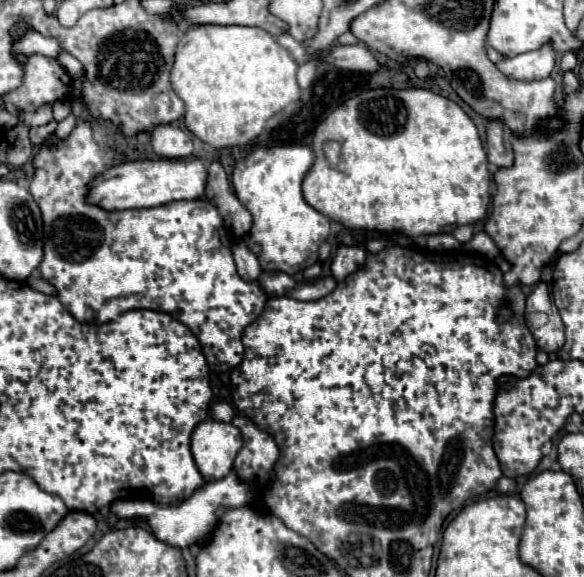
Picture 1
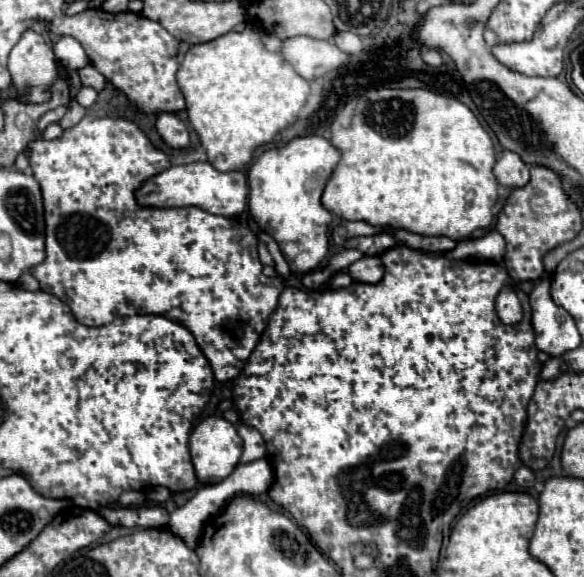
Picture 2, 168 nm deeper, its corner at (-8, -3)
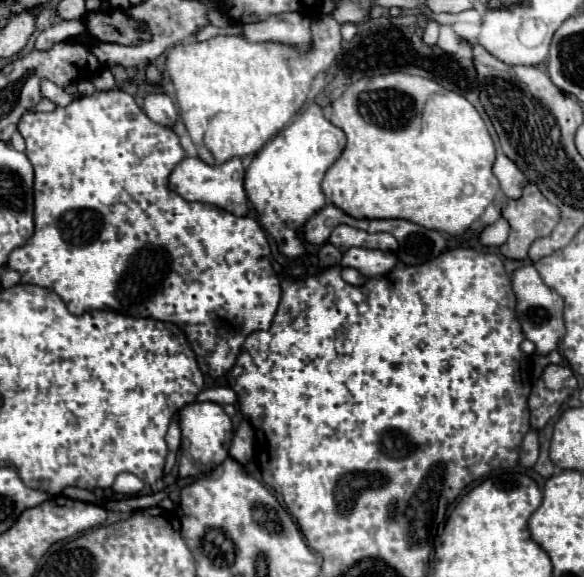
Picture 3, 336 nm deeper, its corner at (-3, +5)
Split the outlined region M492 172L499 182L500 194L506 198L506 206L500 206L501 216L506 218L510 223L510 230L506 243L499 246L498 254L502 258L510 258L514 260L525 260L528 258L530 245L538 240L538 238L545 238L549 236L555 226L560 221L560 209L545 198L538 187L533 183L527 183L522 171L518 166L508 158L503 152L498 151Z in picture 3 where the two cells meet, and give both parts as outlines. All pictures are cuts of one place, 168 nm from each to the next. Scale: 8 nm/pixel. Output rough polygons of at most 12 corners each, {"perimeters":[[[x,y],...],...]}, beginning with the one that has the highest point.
{"perimeters":[[[498,151],[492,172],[504,198],[522,197],[527,178]],[[533,183],[506,199],[510,223],[502,258],[528,258],[530,245],[549,236],[560,209]]]}

